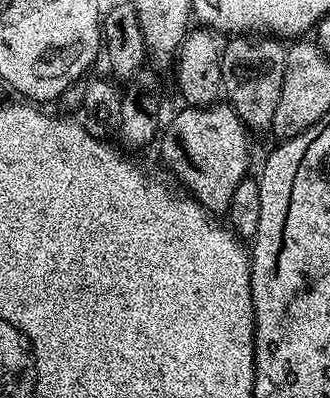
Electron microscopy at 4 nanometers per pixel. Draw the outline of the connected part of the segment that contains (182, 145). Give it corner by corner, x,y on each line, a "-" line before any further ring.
229,103
201,105
199,109
183,109
179,113
174,128
167,133
166,159
191,185
186,191
191,197
211,214
225,214
232,203
236,183
248,175
251,134

